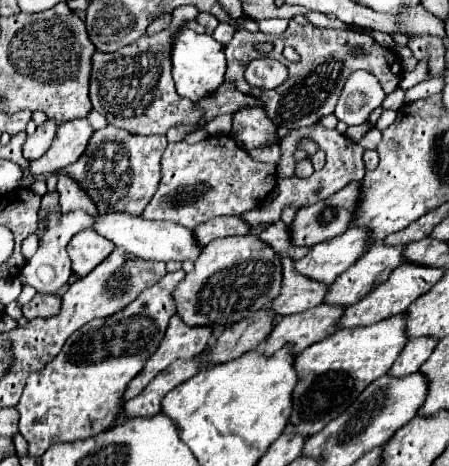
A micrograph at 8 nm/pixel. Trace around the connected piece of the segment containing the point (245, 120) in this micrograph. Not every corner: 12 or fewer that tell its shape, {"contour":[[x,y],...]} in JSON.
{"contour":[[262,108],[232,114],[230,136],[242,148],[278,144]]}

